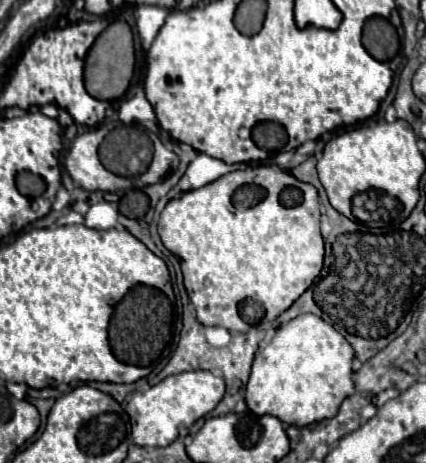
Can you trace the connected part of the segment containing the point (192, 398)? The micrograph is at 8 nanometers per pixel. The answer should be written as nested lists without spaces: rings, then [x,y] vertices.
[[[190,370],[164,378],[160,384],[148,388],[146,392],[134,392],[130,398],[130,408],[136,418],[132,418],[132,438],[138,446],[168,446],[178,438],[180,428],[190,428],[198,418],[216,408],[224,396],[224,378],[210,370]]]

